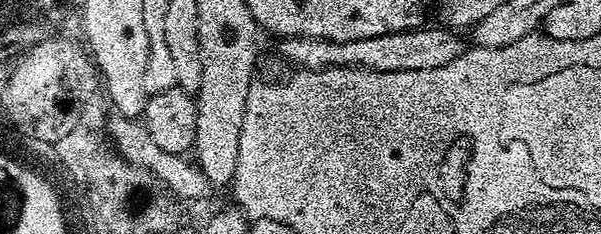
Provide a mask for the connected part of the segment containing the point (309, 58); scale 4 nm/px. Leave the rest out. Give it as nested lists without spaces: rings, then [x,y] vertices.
[[[427,25],[405,32],[345,41],[325,40],[323,37],[284,37],[278,42],[279,51],[295,67],[307,71],[333,66],[353,66],[375,71],[433,70],[451,63],[467,48],[466,42],[462,42],[456,32],[437,27]]]

